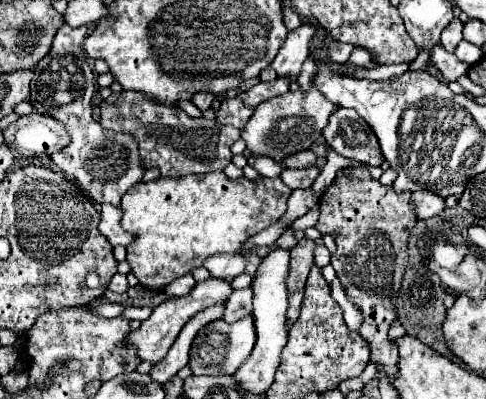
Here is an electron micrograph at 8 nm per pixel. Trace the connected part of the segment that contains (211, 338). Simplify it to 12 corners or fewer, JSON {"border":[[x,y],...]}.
{"border":[[253,315],[205,325],[193,375],[231,375],[255,345]]}

